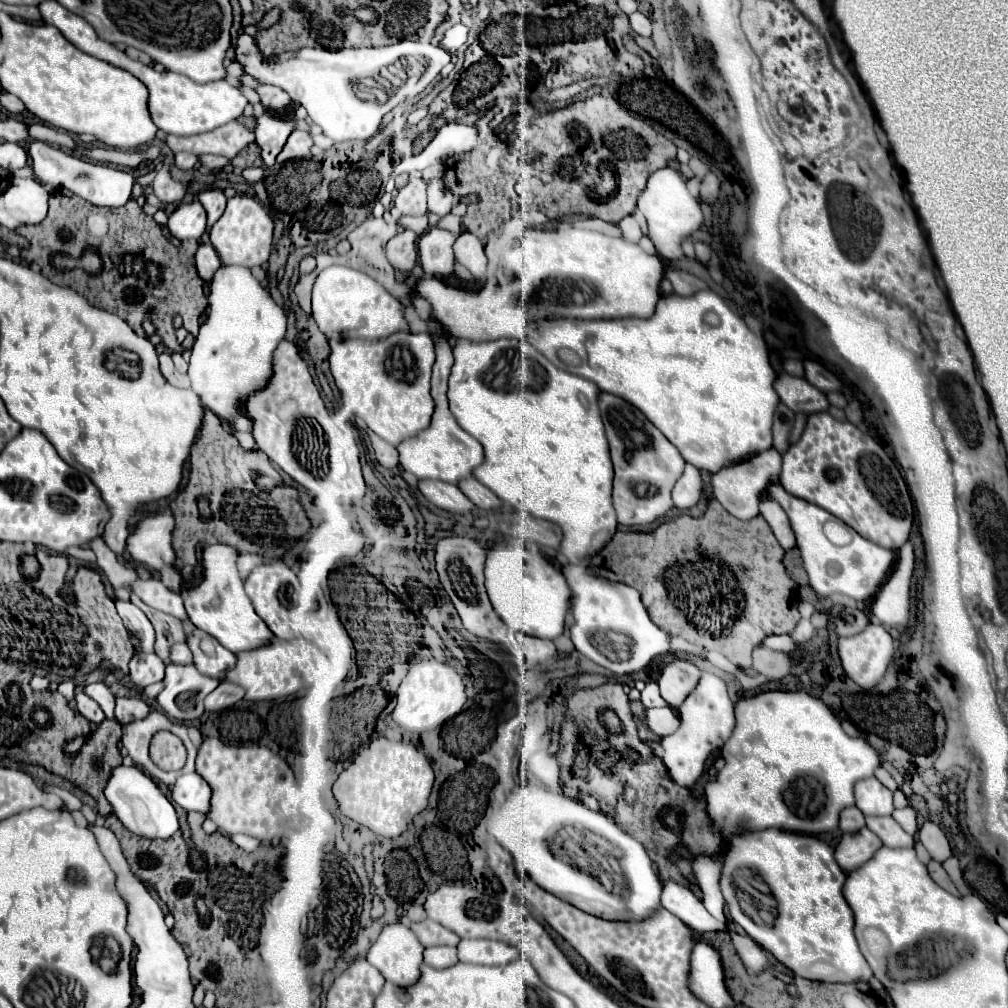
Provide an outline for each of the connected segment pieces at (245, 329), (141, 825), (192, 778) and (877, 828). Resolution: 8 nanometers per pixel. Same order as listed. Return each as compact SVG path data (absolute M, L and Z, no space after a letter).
M229 266L227 276L215 276L209 286L209 314L207 320L201 324L199 334L195 338L195 344L191 348L189 358L189 378L191 388L199 396L205 408L215 412L219 418L233 422L233 428L237 432L251 432L253 422L249 416L245 416L245 404L247 398L253 396L251 392L259 392L269 384L273 376L273 352L277 344L285 338L287 330L287 316L281 306L277 306L265 286L253 276L249 268L241 266Z
M119 766L113 770L113 776L105 788L105 796L113 806L113 814L129 828L131 832L145 838L171 838L179 830L179 820L173 804L165 798L159 786L137 766Z
M197 772L183 774L175 782L173 800L187 812L207 814L211 800L211 786L201 776L197 776Z
M869 816L867 818L867 828L873 830L885 846L889 848L913 848L915 846L915 838L909 836L899 824L897 820L893 820L893 816Z

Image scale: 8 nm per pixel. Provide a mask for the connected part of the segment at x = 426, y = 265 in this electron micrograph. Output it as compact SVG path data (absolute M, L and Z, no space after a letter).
M431 228L419 238L419 262L425 272L435 276L449 276L453 274L455 254L453 244L457 234L443 228Z

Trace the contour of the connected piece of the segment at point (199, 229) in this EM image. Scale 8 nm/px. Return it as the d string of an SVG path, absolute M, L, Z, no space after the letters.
M193 200L189 204L177 206L177 210L169 216L167 228L179 240L187 240L187 238L197 240L205 232L205 222L207 222L207 216L201 202Z

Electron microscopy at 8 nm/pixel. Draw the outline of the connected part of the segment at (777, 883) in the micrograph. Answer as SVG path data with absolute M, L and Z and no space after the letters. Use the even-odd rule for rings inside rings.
M777 828L737 836L727 852L721 876L721 890L729 906L731 920L797 976L841 984L861 980L869 982L873 978L873 970L853 936L853 912L841 894L843 884L845 872L841 872L839 864L833 860L833 848L829 844L815 836ZM737 868L755 868L769 884L779 912L773 926L755 924L745 912L741 912L737 898L731 898L731 878Z

